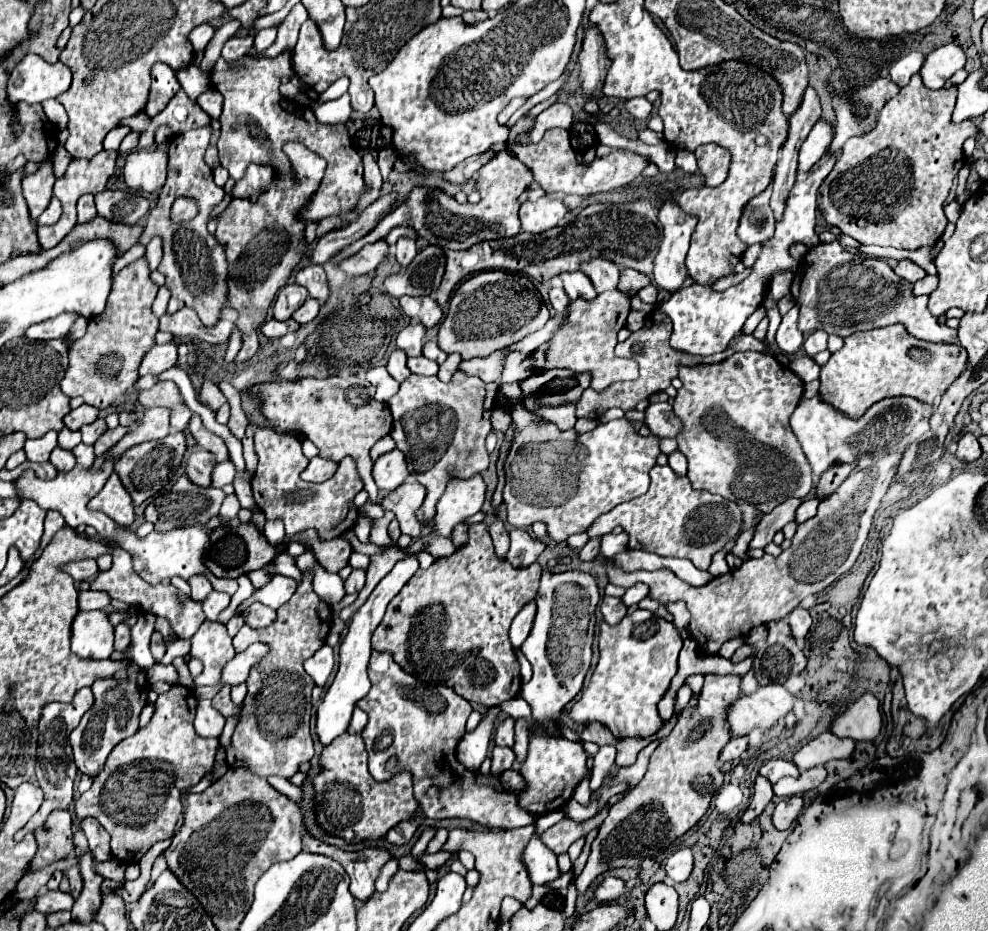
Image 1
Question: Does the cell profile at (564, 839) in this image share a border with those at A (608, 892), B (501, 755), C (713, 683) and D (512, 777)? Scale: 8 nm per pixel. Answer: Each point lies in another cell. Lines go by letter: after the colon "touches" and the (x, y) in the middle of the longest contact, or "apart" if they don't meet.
A: apart
B: apart
C: touches (604, 819)
D: apart

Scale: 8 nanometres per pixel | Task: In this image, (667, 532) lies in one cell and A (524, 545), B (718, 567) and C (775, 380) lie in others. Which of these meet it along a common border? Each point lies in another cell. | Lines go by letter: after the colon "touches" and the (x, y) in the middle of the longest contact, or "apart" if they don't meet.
A: apart
B: touches (717, 552)
C: touches (710, 492)

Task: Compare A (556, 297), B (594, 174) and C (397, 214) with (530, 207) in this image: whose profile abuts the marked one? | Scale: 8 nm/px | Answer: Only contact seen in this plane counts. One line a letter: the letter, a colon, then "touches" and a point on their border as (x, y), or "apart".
A: apart
B: touches (554, 194)
C: touches (518, 217)

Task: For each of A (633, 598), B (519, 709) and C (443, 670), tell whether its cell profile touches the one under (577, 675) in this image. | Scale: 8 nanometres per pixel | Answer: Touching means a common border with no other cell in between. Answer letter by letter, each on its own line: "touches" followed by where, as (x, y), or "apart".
A: apart
B: touches (530, 708)
C: touches (538, 585)

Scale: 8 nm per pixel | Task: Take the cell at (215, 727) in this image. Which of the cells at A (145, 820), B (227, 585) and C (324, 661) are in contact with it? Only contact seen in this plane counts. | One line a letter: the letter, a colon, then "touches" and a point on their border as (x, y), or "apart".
A: touches (195, 728)
B: apart
C: apart

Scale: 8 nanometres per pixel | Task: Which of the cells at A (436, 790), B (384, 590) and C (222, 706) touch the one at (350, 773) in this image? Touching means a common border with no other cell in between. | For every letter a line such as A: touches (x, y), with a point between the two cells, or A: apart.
A: touches (367, 763)
B: touches (336, 737)
C: apart

